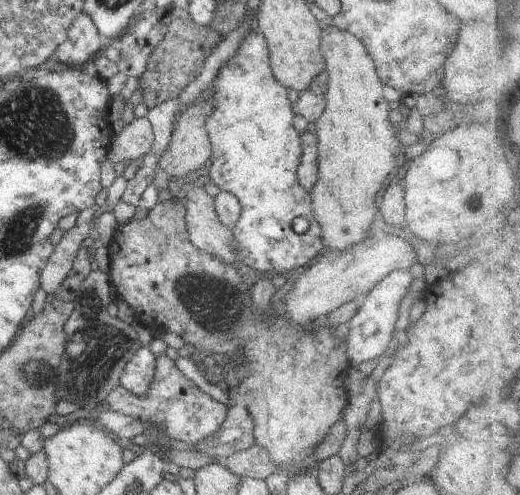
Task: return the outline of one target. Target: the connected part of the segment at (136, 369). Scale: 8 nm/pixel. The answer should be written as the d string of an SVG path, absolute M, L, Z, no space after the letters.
M140 346L132 358L125 363L119 376L121 385L136 396L144 396L153 382L156 359L148 347Z

